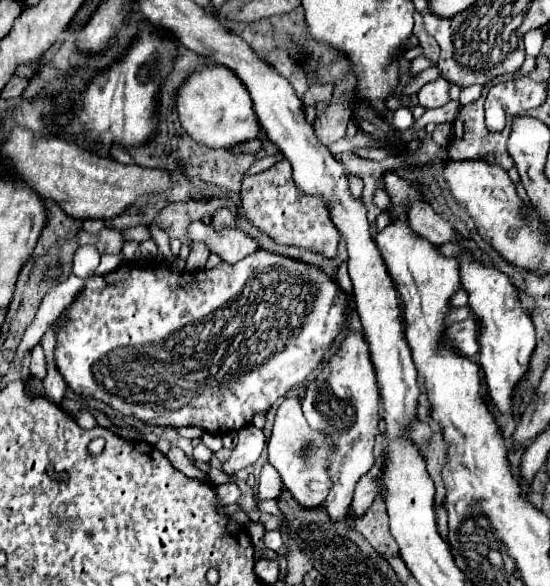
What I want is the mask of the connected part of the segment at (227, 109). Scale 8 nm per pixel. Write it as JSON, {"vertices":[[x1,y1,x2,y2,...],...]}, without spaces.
{"vertices":[[204,65,190,73,184,83,176,89,176,111,184,131,198,143,208,147,230,149,238,143,246,143,258,137,260,125,252,109,252,99,248,89,230,73,224,65]]}

